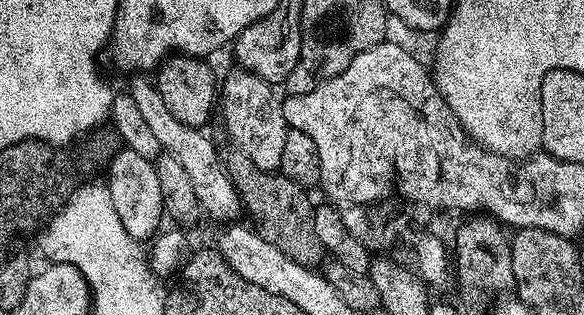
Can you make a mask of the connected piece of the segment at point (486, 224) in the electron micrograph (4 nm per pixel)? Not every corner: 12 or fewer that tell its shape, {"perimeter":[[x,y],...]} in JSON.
{"perimeter":[[479,213],[455,235],[453,267],[471,291],[516,290],[511,239]]}

